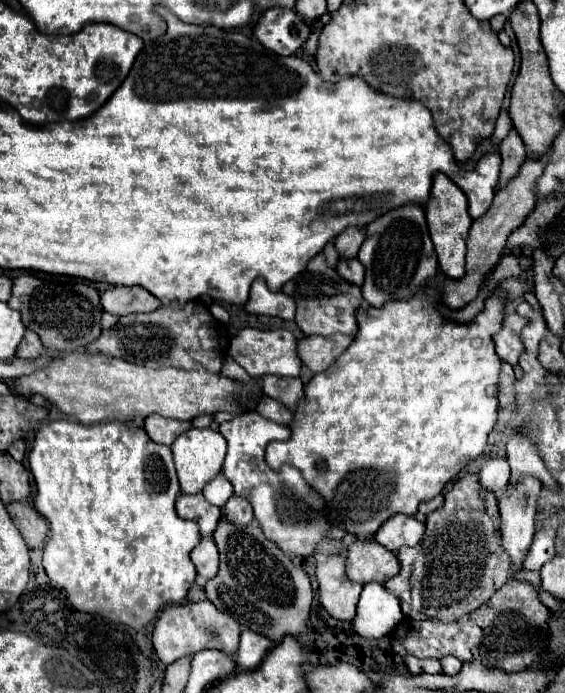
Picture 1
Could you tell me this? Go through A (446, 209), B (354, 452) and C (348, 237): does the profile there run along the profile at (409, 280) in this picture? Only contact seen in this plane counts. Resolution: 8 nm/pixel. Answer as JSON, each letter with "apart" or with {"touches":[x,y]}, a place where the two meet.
{"A":{"touches":[430,235]},"B":{"touches":[397,299]},"C":{"touches":[363,241]}}

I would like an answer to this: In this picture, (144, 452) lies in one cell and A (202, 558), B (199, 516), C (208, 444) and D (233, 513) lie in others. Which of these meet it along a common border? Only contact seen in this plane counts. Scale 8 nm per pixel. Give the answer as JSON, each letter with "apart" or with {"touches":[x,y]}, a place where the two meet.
{"A":{"touches":[191,558]},"B":{"touches":[183,518]},"C":{"touches":[175,469]},"D":"apart"}

